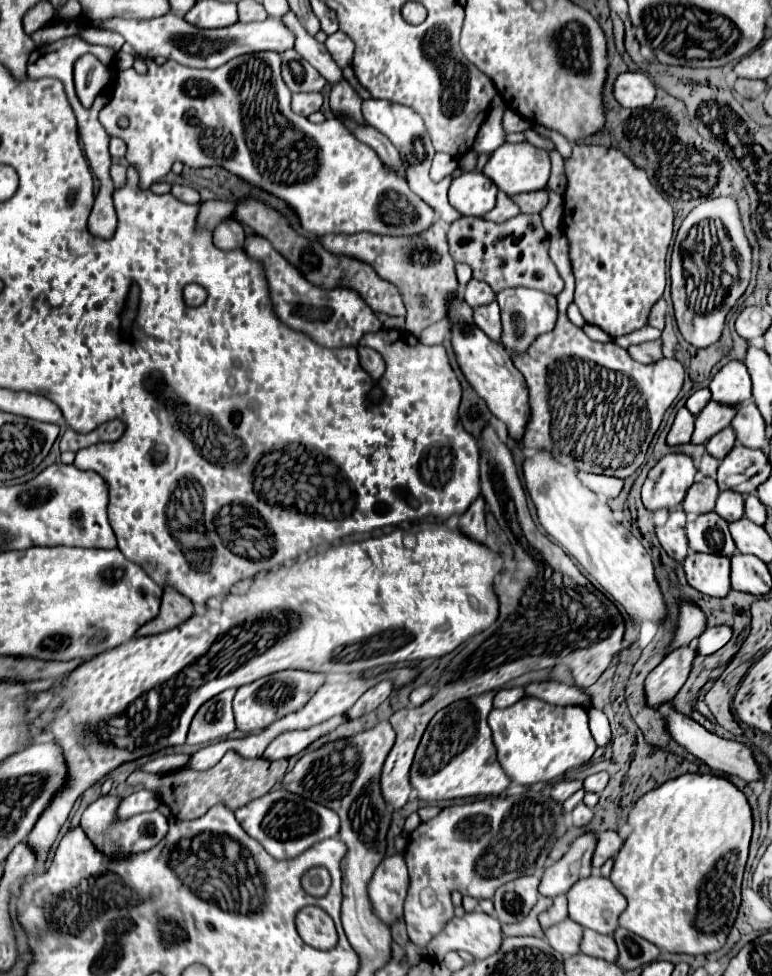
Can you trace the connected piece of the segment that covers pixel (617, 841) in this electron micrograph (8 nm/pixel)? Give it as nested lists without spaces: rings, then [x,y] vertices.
[[[603,831],[597,835],[597,847],[593,853],[593,867],[599,869],[609,857],[613,857],[619,847],[623,845],[623,839],[615,831]]]

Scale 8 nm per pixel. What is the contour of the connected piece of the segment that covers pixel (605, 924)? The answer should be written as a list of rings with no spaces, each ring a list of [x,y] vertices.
[[[591,875],[577,881],[569,893],[569,917],[587,929],[613,935],[619,915],[625,911],[625,897],[609,877]]]

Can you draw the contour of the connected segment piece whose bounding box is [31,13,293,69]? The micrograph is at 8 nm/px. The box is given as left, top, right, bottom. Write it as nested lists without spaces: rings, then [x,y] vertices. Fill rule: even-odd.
[[[167,13],[157,19],[105,19],[105,21],[87,21],[83,15],[75,19],[55,17],[45,29],[37,29],[35,33],[31,33],[31,39],[35,41],[35,45],[49,45],[61,37],[79,35],[87,27],[115,31],[123,35],[137,55],[165,57],[165,59],[177,61],[179,65],[195,67],[195,69],[217,69],[225,65],[227,61],[231,61],[233,57],[239,57],[245,53],[255,53],[255,51],[285,53],[287,49],[293,49],[293,31],[289,31],[289,27],[285,27],[281,19],[267,17],[265,21],[259,21],[259,23],[233,23],[221,29],[199,29],[173,13]]]

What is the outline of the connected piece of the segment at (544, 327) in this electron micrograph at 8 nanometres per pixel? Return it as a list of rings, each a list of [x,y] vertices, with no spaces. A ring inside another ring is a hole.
[[[525,287],[505,289],[505,291],[497,293],[497,301],[501,307],[501,323],[503,323],[501,345],[511,355],[525,353],[529,349],[529,343],[533,343],[533,339],[537,339],[537,335],[543,335],[545,331],[553,331],[553,327],[557,323],[557,301],[553,295],[547,295],[543,291],[525,289]]]

